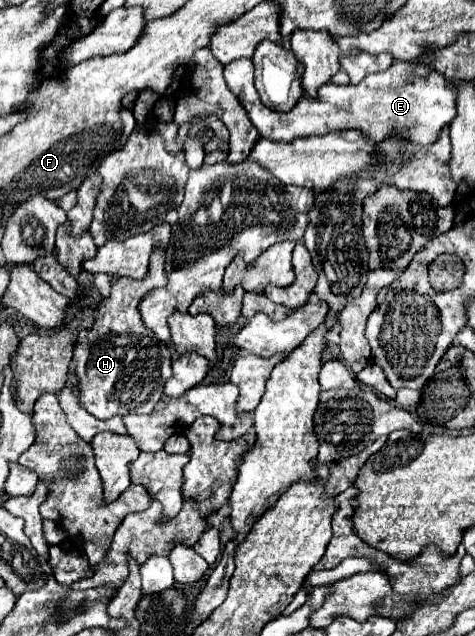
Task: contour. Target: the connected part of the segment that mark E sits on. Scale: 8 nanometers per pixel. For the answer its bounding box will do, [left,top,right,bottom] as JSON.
[223,59,457,145]

